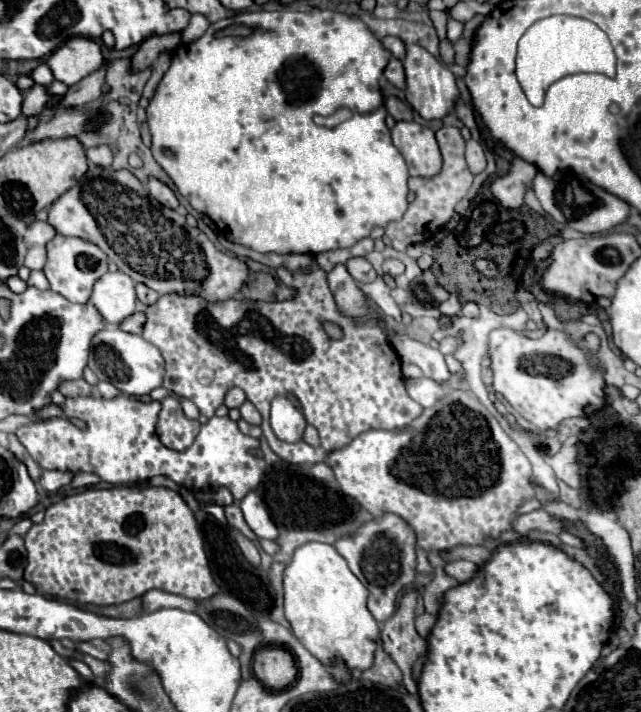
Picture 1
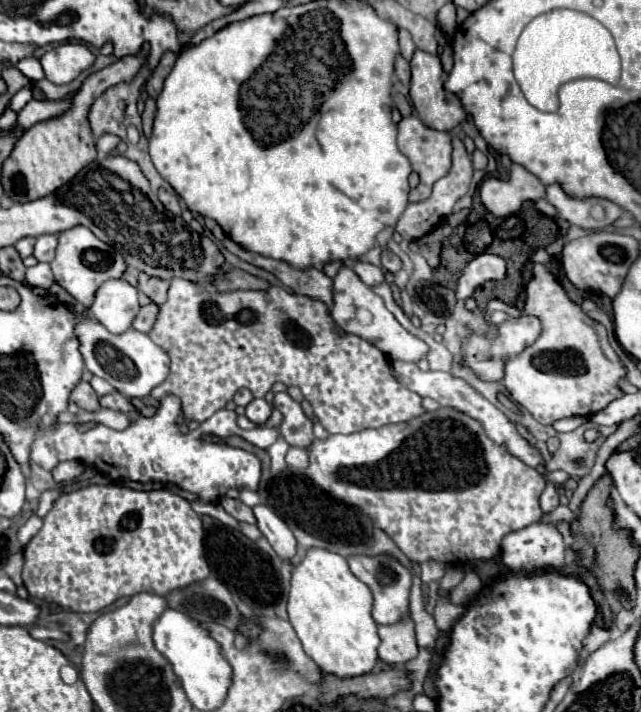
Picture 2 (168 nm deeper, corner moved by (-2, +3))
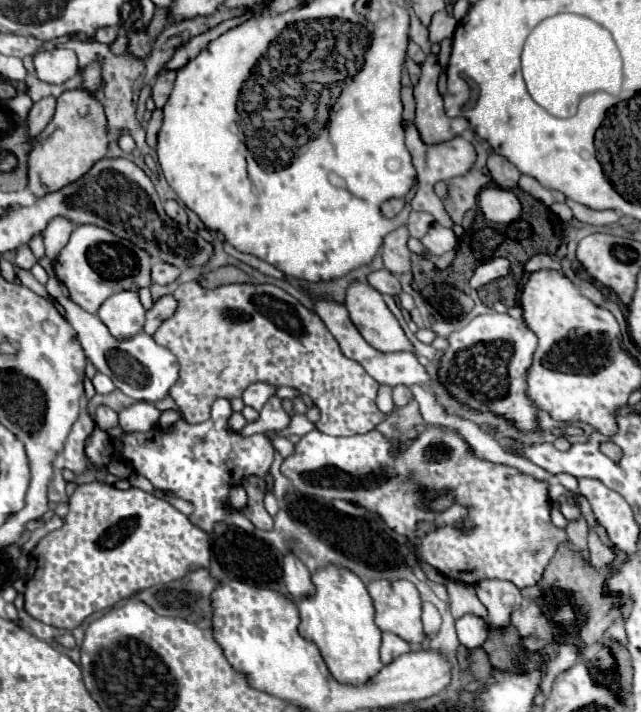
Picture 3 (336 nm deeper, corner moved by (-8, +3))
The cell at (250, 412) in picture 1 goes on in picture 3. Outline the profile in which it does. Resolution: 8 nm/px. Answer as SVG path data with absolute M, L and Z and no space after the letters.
M270 397L260 411L260 419L254 423L248 423L240 431L240 435L248 437L254 433L264 433L264 431L282 431L284 427L288 427L288 423L290 423L290 415L282 409L280 397Z

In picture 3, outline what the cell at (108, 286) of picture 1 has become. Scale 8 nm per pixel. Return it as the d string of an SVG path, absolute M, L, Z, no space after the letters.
M122 291L108 297L98 309L100 321L108 327L112 337L130 339L144 327L144 307L136 291Z

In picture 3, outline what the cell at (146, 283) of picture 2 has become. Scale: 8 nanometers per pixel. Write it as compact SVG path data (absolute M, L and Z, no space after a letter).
M154 263L152 281L160 285L168 285L168 283L174 283L180 273L182 273L180 267L172 267L170 263Z

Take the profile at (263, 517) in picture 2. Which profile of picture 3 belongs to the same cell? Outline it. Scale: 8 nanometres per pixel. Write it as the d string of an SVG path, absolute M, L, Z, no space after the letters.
M288 555L284 557L284 569L282 569L282 579L286 585L286 591L296 599L304 599L304 595L312 595L312 579L310 579L310 571L306 569L306 565L294 557Z

